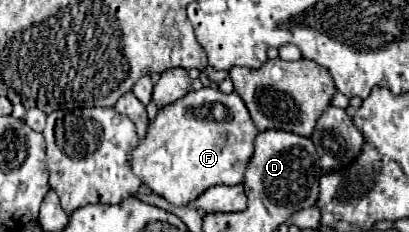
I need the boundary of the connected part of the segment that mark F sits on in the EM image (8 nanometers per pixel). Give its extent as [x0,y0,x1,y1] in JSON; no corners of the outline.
[132,86,258,206]

